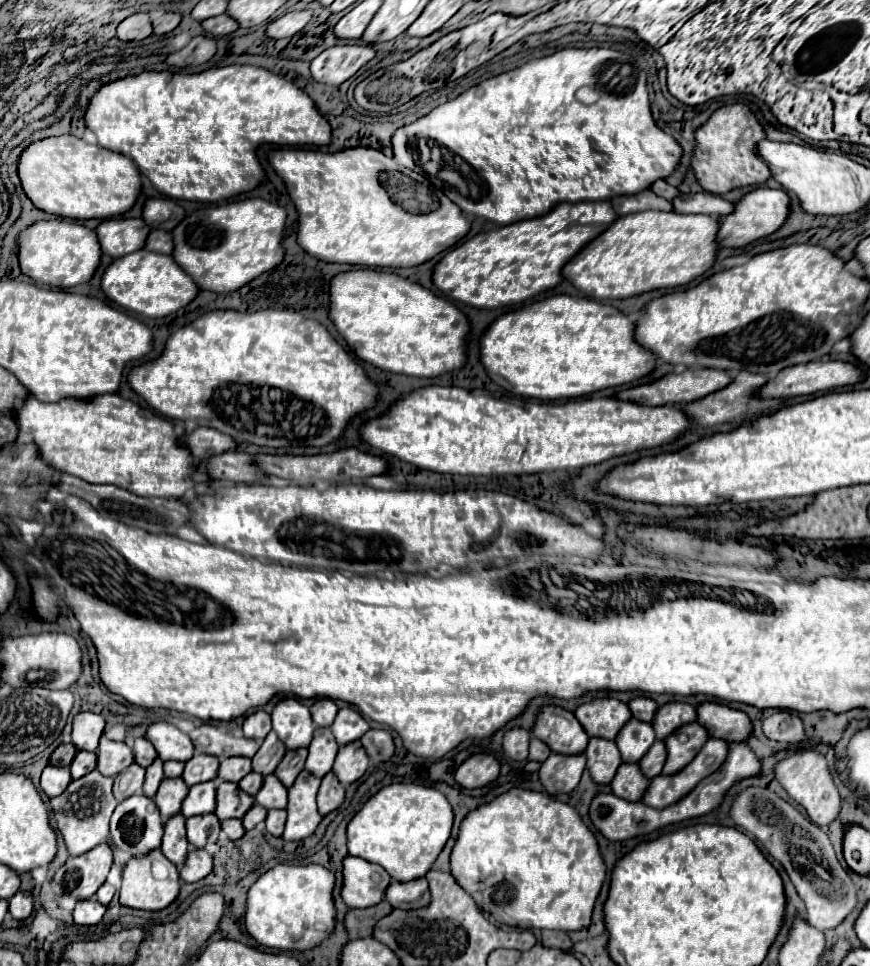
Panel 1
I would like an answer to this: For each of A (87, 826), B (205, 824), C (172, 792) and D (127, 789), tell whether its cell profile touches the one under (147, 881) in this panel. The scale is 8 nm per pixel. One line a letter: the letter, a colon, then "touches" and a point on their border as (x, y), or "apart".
A: apart
B: apart
C: apart
D: apart

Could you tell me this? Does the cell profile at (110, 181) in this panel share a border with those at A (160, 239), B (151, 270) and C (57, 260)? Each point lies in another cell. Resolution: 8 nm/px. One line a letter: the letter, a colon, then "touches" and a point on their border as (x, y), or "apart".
A: apart
B: apart
C: touches (65, 218)

